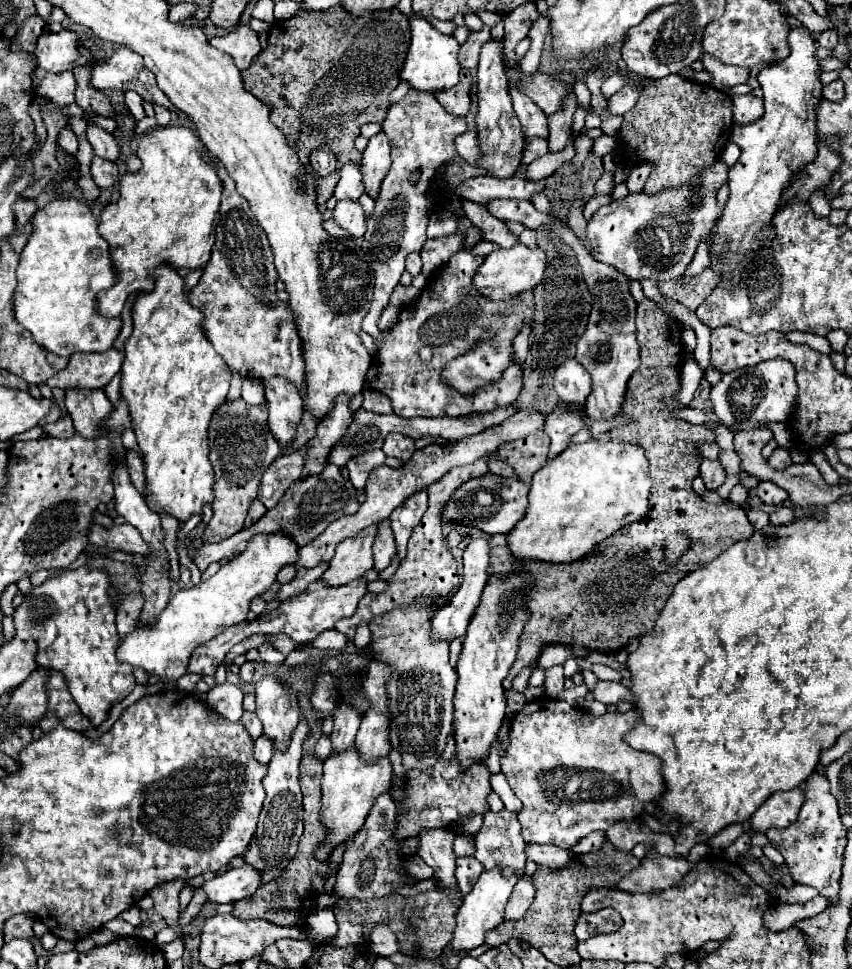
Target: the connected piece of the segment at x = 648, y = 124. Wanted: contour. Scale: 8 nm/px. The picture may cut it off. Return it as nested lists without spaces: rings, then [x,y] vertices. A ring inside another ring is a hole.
[[[666,76],[660,80],[634,80],[634,82],[642,84],[642,88],[640,88],[640,98],[636,106],[624,114],[624,122],[618,132],[620,148],[616,146],[614,150],[618,164],[626,164],[630,168],[636,164],[650,162],[654,170],[650,172],[650,178],[644,184],[644,194],[652,194],[652,196],[664,192],[666,188],[674,190],[678,186],[684,186],[686,182],[698,182],[702,170],[706,166],[712,166],[714,160],[718,160],[720,152],[728,142],[730,124],[732,124],[730,96],[708,84],[702,86],[682,76]]]

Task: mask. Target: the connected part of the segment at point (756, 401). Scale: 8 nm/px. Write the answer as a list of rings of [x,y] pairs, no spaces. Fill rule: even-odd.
[[[774,358],[756,366],[728,372],[710,390],[714,414],[718,416],[720,424],[732,432],[754,430],[760,424],[770,424],[770,422],[786,422],[794,408],[796,390],[798,390],[794,376],[796,376],[794,366],[782,358]]]

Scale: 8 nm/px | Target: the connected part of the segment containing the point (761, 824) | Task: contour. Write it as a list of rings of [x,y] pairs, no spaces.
[[[802,788],[776,792],[750,816],[746,824],[754,828],[754,832],[766,832],[770,828],[786,828],[796,820],[802,804],[804,804]]]

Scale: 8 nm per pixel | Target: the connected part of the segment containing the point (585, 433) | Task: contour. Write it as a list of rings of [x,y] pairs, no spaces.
[[[560,402],[552,414],[548,414],[544,432],[550,436],[550,456],[560,454],[570,444],[580,444],[590,440],[590,426],[586,420],[586,406],[580,404],[566,404]]]

